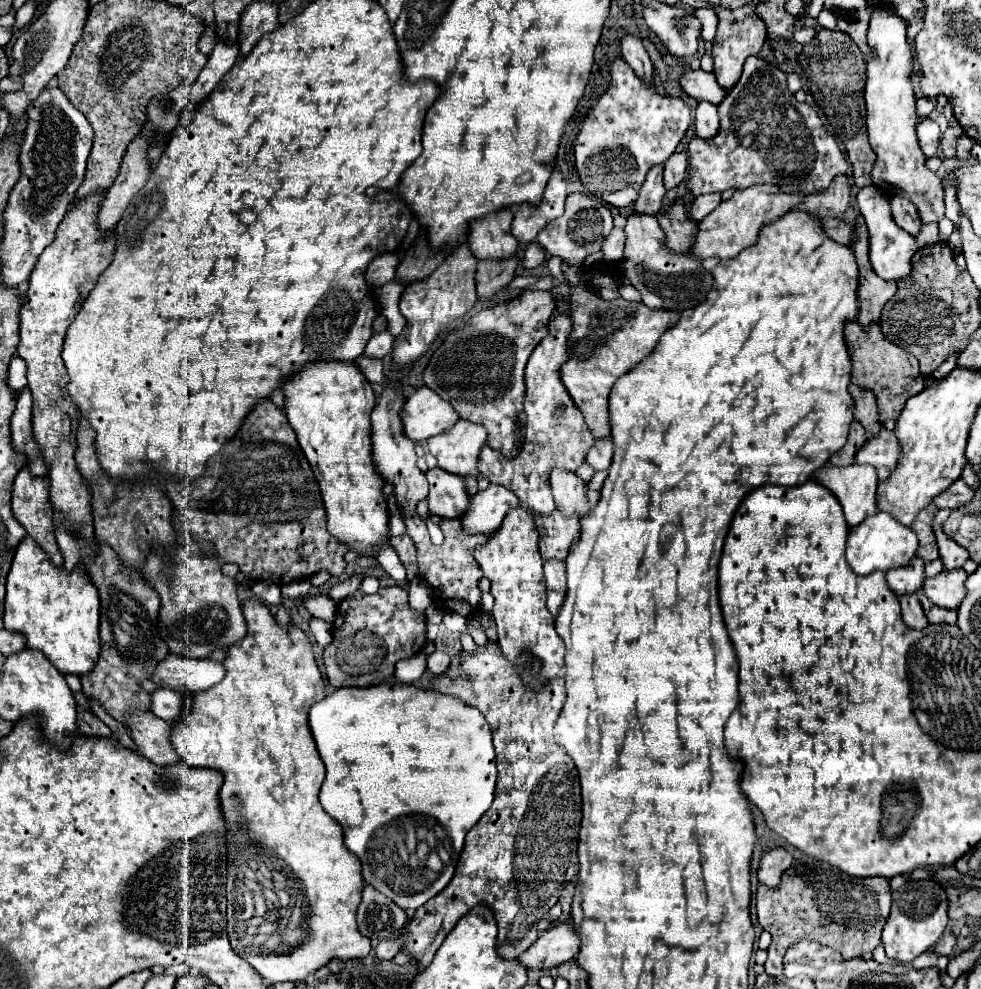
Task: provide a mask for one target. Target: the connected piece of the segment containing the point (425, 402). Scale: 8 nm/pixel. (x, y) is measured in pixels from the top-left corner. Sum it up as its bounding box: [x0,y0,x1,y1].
[400,386,460,442]

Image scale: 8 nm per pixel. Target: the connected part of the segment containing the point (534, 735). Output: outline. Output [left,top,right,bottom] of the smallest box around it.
[400,640,582,970]

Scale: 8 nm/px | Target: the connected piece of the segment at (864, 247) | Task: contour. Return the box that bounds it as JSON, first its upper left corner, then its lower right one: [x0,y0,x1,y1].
[850,214,896,326]

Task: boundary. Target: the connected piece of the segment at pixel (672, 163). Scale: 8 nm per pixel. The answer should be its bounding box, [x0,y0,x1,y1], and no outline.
[664,154,688,190]

